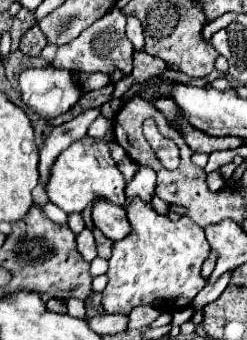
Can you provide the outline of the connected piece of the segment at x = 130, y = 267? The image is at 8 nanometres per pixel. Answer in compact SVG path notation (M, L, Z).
M134 200L128 206L128 220L132 234L120 242L114 242L108 286L102 292L102 306L108 314L130 314L132 308L150 304L164 310L182 310L192 304L196 294L206 286L200 276L202 264L210 254L204 228L190 218L170 220L154 212L150 204Z

